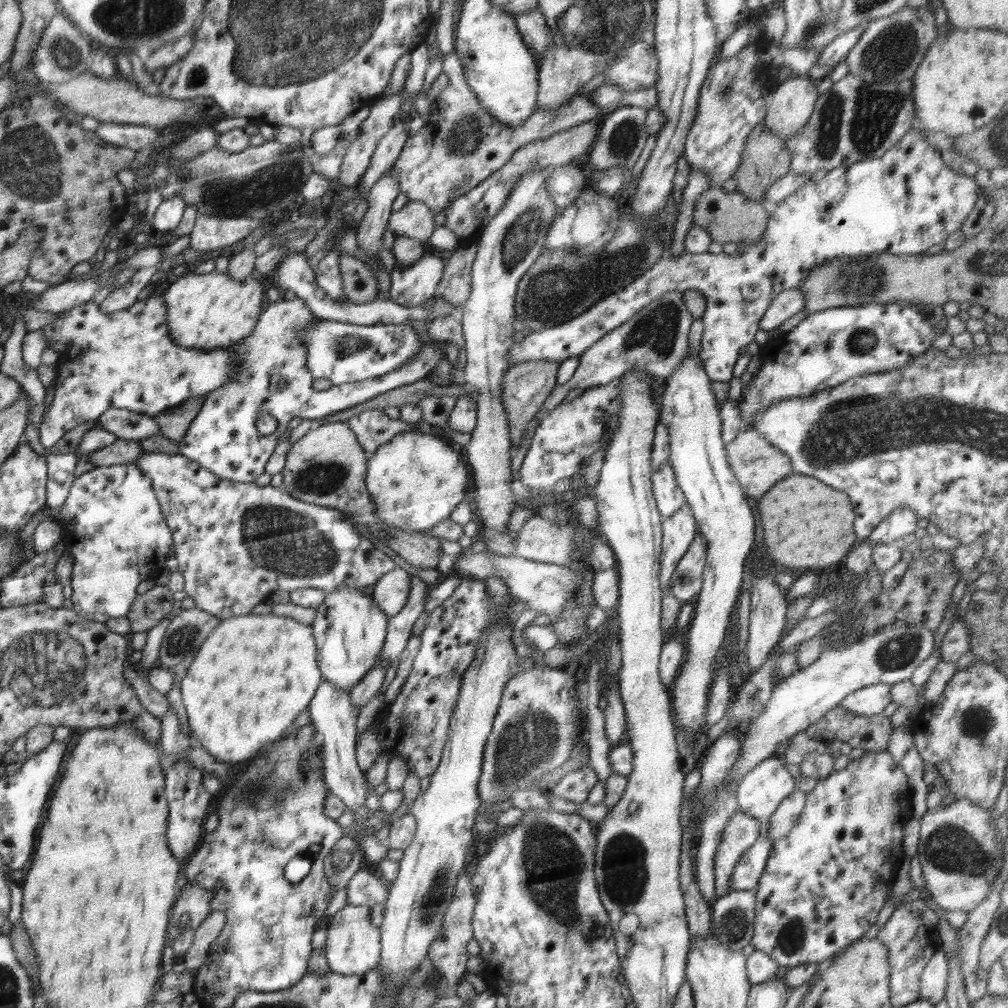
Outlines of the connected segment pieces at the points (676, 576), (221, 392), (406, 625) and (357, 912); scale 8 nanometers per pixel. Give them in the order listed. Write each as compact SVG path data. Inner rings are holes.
M698 532L670 578L672 593L681 605L695 601L701 592L707 548L706 537Z
M282 297L267 306L260 313L250 335L228 347L228 350L232 350L232 358L236 358L234 375L224 385L208 393L184 438L178 442L179 454L201 468L206 468L220 479L254 483L264 474L266 464L278 444L278 436L287 430L288 422L292 418L298 416L313 421L427 378L429 372L434 370L434 365L446 356L443 347L446 340L434 339L432 344L424 343L414 358L384 376L356 383L332 385L324 391L316 391L312 389L308 367L305 365L308 347L302 345L300 332L306 332L318 320L306 301L298 297L293 300ZM238 358L242 358L242 364L238 363ZM258 412L268 412L278 421L274 432L261 435L256 431Z
M410 576L410 593L407 604L396 616L392 616L387 622L386 638L382 652L378 656L379 660L394 661L400 656L406 646L406 642L412 635L412 626L418 616L424 611L424 604L427 600L427 583Z
M347 904L335 913L325 924L328 940L325 954L331 972L340 975L362 975L375 970L379 966L380 929L370 921L371 907Z

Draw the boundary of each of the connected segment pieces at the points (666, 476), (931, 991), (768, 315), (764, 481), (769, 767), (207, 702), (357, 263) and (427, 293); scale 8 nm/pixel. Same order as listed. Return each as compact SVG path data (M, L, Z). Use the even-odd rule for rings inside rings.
M669 458L664 466L651 474L651 490L662 519L669 518L686 503L684 494L676 483Z
M940 950L934 954L921 975L920 999L928 1000L934 1005L941 1002L945 997L948 976L949 964L947 956Z
M797 288L780 292L764 312L760 320L760 330L774 330L794 314L804 310L805 305L806 300Z
M752 428L738 433L732 442L725 444L725 449L728 465L747 497L756 499L764 496L778 480L792 474L790 457L768 443L768 439L764 435L760 435Z
M777 754L762 760L740 779L736 801L744 813L765 822L797 786L798 777L788 772L782 756Z
M246 613L242 616L235 616L230 619L221 620L220 624L210 632L210 634L198 649L193 662L182 681L180 682L181 703L186 708L188 724L191 729L191 734L194 738L200 740L202 747L206 748L214 758L222 762L240 762L246 758L252 758L260 748L264 748L268 742L274 742L276 738L280 738L280 734L307 710L316 689L322 684L323 676L321 675L320 667L318 666L318 648L315 645L315 638L312 634L311 625L302 624L290 616L276 616L274 613L266 615L258 615Z
M340 254L338 263L341 270L342 289L344 289L344 295L348 295L348 300L353 303L364 303L377 298L379 286L366 263L348 254Z
M428 248L427 252L417 261L408 267L402 265L394 265L391 272L391 287L389 299L406 307L418 306L426 302L433 296L442 274L444 274L444 264L446 259L440 258L437 254L437 249Z

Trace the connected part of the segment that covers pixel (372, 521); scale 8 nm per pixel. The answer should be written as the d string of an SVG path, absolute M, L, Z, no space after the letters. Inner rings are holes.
M330 422L312 428L289 448L281 488L294 499L350 512L352 523L384 549L394 551L400 558L419 568L437 568L443 555L440 542L425 532L402 531L378 519L376 507L367 492L367 453L358 442L347 422Z

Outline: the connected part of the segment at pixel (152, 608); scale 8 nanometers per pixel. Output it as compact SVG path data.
M154 586L134 600L132 610L126 616L130 619L130 631L147 632L149 628L166 619L174 607L173 593L166 586Z

